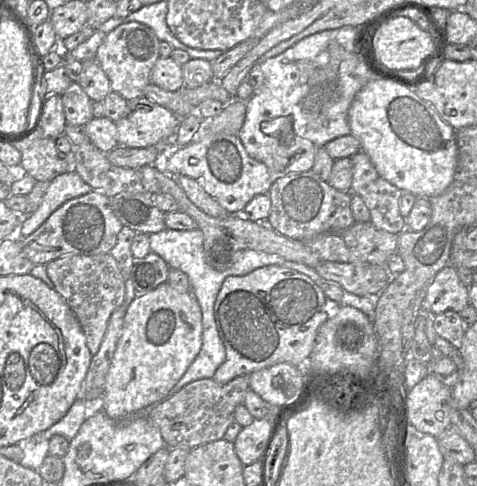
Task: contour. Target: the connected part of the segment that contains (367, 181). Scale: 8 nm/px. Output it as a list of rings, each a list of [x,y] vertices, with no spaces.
[[[360,151],[352,157],[353,177],[351,193],[361,197],[370,211],[370,222],[378,229],[399,234],[406,229],[399,211],[403,192],[383,179],[369,156]]]

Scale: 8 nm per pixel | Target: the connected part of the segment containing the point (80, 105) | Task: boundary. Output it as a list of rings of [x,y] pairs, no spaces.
[[[73,82],[61,95],[67,124],[85,126],[93,117],[93,100]]]

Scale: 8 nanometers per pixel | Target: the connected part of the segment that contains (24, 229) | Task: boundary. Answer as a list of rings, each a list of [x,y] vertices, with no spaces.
[[[73,169],[58,175],[49,185],[39,208],[30,216],[23,216],[13,237],[25,238],[35,232],[67,201],[92,192],[92,187]]]

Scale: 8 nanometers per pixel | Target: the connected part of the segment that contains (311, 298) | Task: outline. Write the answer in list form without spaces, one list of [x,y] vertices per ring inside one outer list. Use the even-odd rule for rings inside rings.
[[[268,265],[244,276],[227,277],[214,306],[217,330],[225,346],[226,358],[212,379],[219,384],[226,384],[241,375],[249,375],[279,363],[304,366],[313,350],[319,328],[333,311],[332,306],[333,303],[326,298],[323,290],[308,276],[283,266]]]

